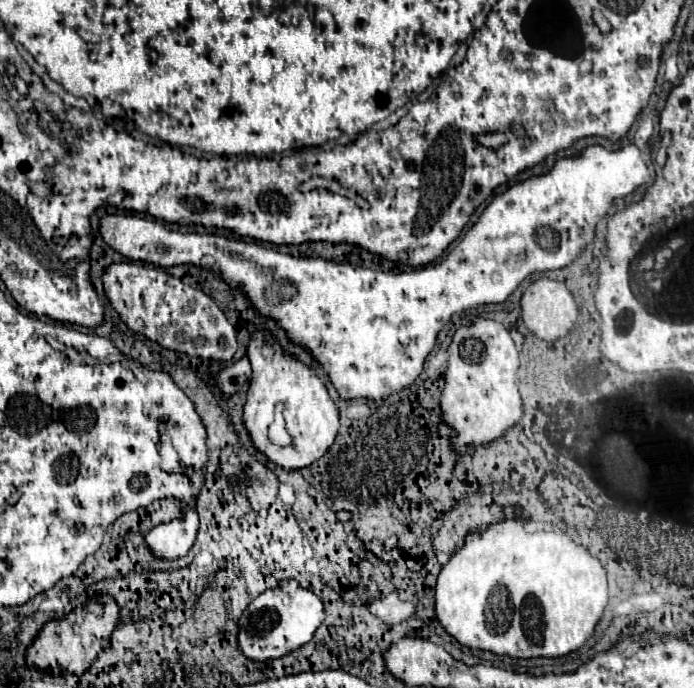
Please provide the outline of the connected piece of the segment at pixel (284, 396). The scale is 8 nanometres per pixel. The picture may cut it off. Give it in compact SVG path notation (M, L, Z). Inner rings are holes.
M261 331L251 333L249 345L247 345L247 357L251 361L253 375L249 381L243 419L259 451L263 451L271 461L275 461L285 469L301 469L311 465L319 457L323 457L327 449L333 445L339 433L339 409L329 397L323 379L309 365L299 361L295 355L289 355L277 339L273 341L275 341L275 355L271 359L265 359L261 353L263 333ZM277 403L284 405L286 427L292 438L292 445L287 447L273 445L267 437L267 429L273 423L273 409Z

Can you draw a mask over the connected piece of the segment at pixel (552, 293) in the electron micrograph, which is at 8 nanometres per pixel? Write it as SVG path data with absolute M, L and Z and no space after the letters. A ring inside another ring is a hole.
M543 277L543 279L533 281L523 291L523 295L521 295L521 317L523 317L525 327L533 335L537 335L539 339L545 339L545 341L555 341L555 339L561 339L563 335L567 335L569 329L573 327L573 323L577 319L577 303L563 283Z

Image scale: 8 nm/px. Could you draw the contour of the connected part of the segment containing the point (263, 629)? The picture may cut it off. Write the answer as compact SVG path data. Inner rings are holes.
M283 579L277 587L255 597L239 619L239 647L253 661L283 657L311 641L313 633L325 619L323 601L295 579Z

